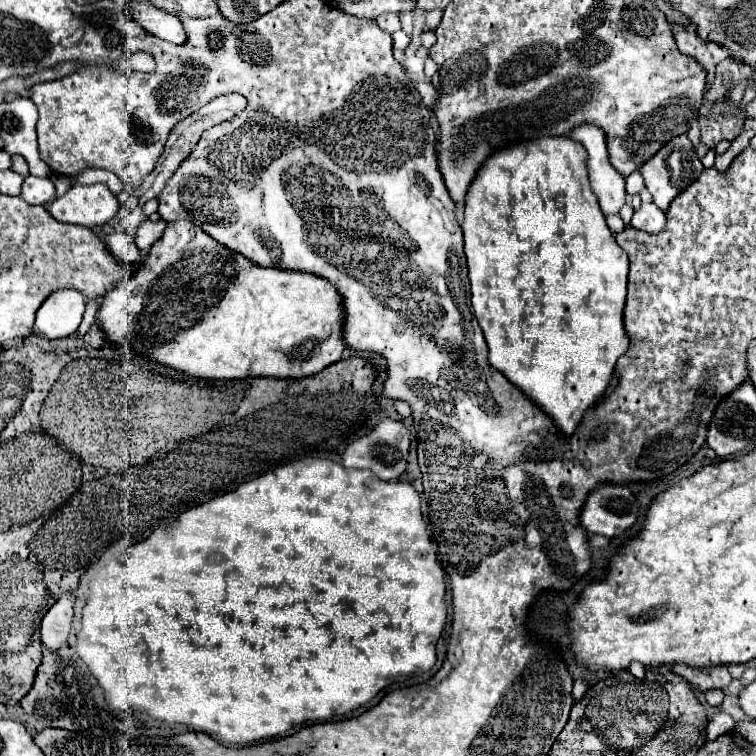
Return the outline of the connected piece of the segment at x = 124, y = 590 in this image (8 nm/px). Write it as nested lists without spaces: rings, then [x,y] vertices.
[[[296,459],[296,461],[288,461],[278,465],[276,469],[268,471],[266,475],[260,475],[248,483],[242,483],[238,489],[224,493],[200,507],[192,507],[186,513],[180,515],[178,521],[174,521],[170,527],[166,529],[156,529],[148,539],[138,541],[134,545],[130,545],[126,549],[126,553],[118,559],[118,561],[110,561],[106,563],[88,583],[88,595],[86,595],[86,605],[82,609],[82,619],[80,619],[80,629],[76,633],[76,653],[78,657],[86,663],[86,667],[90,669],[90,673],[94,675],[94,679],[98,681],[100,689],[104,691],[104,699],[108,699],[108,705],[116,707],[116,709],[138,709],[148,713],[152,719],[168,723],[168,725],[176,725],[182,723],[186,727],[192,727],[194,731],[202,731],[208,733],[216,739],[220,739],[220,743],[224,745],[248,745],[250,741],[258,741],[258,739],[272,739],[278,735],[288,733],[294,725],[302,725],[308,721],[330,721],[330,719],[338,719],[342,715],[346,715],[348,711],[358,709],[360,705],[368,703],[380,689],[384,689],[386,685],[390,685],[390,681],[398,675],[412,675],[414,671],[428,671],[434,663],[436,663],[436,641],[442,635],[444,623],[446,623],[446,605],[444,605],[444,591],[446,591],[446,583],[444,583],[444,575],[440,569],[437,552],[433,550],[433,540],[430,530],[426,529],[426,523],[422,519],[422,511],[420,511],[420,497],[416,493],[416,489],[410,483],[402,483],[402,481],[380,481],[376,479],[370,471],[358,471],[358,469],[344,469],[342,465],[330,461],[330,459]]]

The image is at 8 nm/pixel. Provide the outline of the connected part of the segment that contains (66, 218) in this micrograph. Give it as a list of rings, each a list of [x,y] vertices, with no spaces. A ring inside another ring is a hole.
[[[104,183],[74,185],[62,197],[56,197],[48,211],[62,223],[100,227],[118,213],[118,199]]]

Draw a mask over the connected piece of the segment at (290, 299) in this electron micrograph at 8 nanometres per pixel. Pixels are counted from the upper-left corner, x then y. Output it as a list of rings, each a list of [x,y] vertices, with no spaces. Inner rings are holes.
[[[174,221],[168,223],[164,235],[150,247],[148,259],[120,285],[116,285],[112,291],[108,291],[102,297],[100,309],[98,309],[98,327],[104,333],[104,339],[124,351],[130,351],[134,355],[146,357],[156,361],[158,365],[164,365],[168,369],[174,369],[178,373],[196,377],[196,379],[206,379],[206,381],[240,381],[248,377],[272,377],[272,379],[302,379],[314,373],[320,373],[324,367],[336,363],[344,355],[344,341],[342,341],[342,321],[344,321],[344,309],[342,309],[342,297],[336,291],[334,285],[328,281],[310,275],[310,273],[300,273],[300,271],[282,271],[282,269],[268,269],[268,267],[258,267],[252,261],[244,259],[242,255],[222,247],[216,243],[212,237],[208,237],[202,229],[194,227],[190,221]]]

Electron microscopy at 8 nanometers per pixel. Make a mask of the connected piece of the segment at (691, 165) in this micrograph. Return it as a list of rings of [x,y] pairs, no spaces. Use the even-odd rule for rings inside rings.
[[[678,135],[676,139],[668,141],[648,163],[640,167],[640,173],[644,175],[644,181],[646,181],[646,189],[652,193],[654,203],[662,211],[666,211],[670,203],[682,193],[682,187],[690,187],[690,183],[694,183],[702,171],[704,171],[704,165],[696,157],[694,145],[686,135]]]

